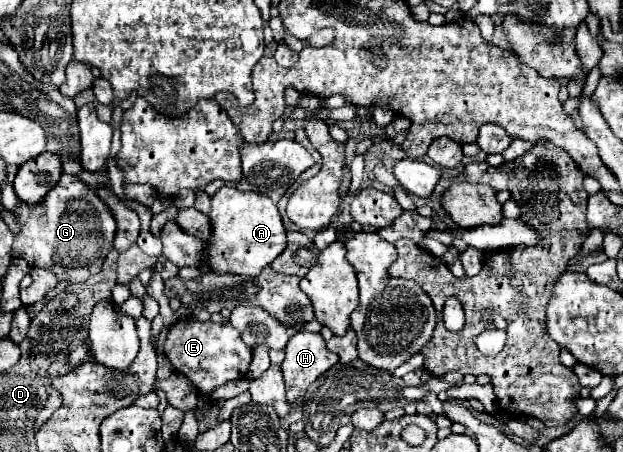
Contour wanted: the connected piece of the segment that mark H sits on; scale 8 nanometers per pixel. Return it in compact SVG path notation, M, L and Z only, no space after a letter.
M297 331L287 343L285 361L281 363L289 405L301 407L301 395L307 391L307 387L337 361L339 357L327 351L319 333Z

